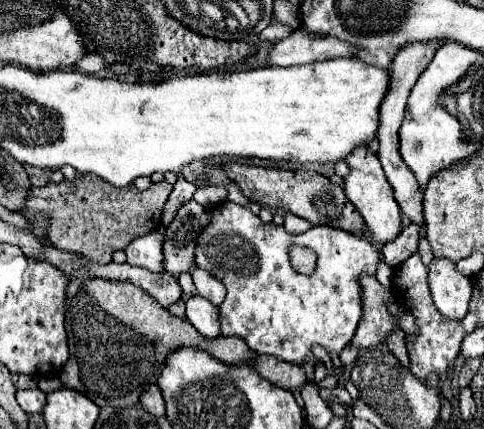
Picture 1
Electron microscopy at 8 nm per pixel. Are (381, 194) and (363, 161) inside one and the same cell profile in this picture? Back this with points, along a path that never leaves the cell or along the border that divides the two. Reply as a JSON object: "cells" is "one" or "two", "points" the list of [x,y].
{"cells":"one","points":[[381,177]]}

